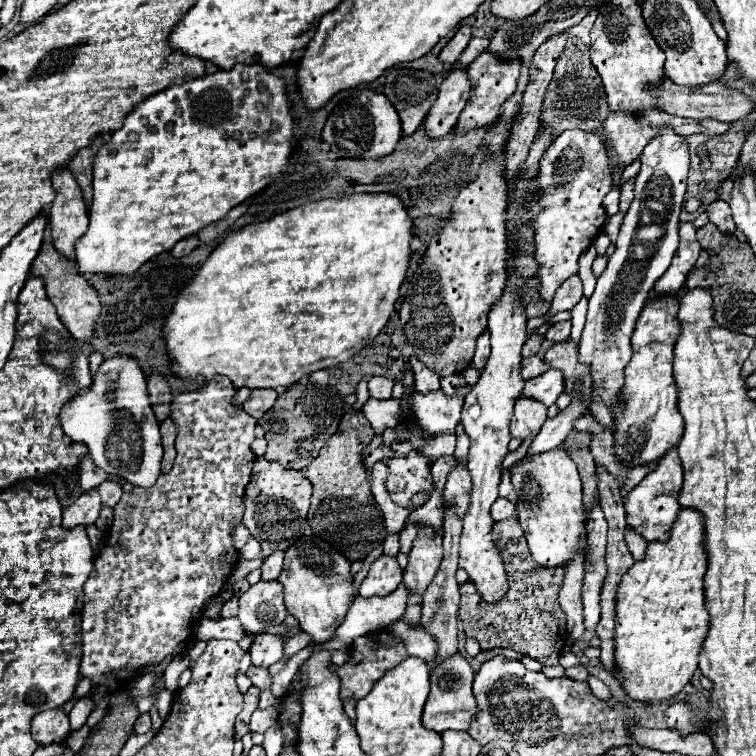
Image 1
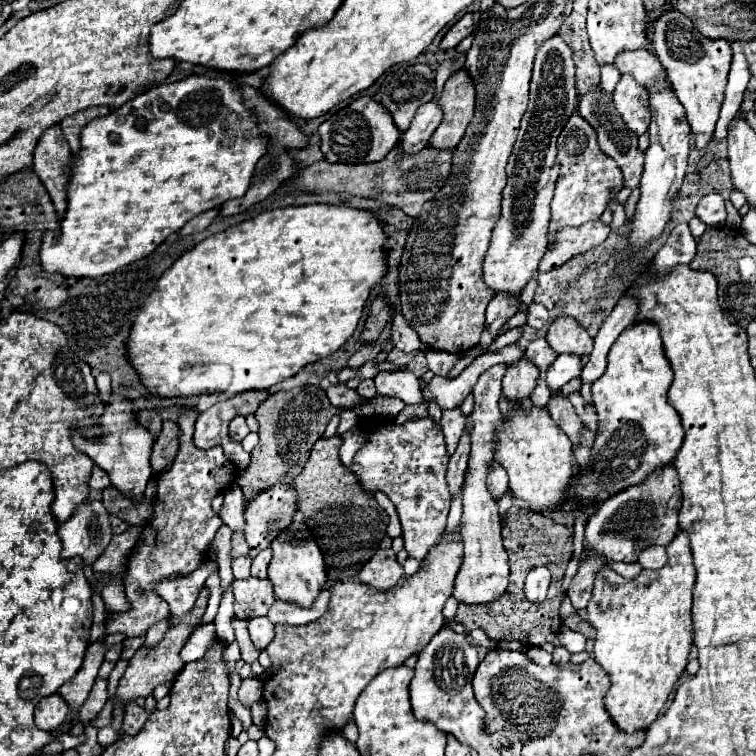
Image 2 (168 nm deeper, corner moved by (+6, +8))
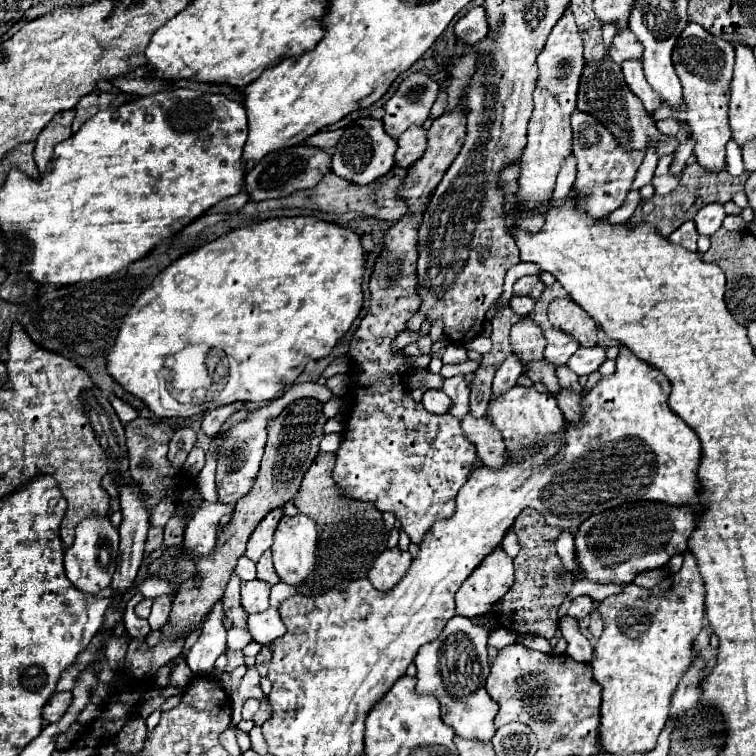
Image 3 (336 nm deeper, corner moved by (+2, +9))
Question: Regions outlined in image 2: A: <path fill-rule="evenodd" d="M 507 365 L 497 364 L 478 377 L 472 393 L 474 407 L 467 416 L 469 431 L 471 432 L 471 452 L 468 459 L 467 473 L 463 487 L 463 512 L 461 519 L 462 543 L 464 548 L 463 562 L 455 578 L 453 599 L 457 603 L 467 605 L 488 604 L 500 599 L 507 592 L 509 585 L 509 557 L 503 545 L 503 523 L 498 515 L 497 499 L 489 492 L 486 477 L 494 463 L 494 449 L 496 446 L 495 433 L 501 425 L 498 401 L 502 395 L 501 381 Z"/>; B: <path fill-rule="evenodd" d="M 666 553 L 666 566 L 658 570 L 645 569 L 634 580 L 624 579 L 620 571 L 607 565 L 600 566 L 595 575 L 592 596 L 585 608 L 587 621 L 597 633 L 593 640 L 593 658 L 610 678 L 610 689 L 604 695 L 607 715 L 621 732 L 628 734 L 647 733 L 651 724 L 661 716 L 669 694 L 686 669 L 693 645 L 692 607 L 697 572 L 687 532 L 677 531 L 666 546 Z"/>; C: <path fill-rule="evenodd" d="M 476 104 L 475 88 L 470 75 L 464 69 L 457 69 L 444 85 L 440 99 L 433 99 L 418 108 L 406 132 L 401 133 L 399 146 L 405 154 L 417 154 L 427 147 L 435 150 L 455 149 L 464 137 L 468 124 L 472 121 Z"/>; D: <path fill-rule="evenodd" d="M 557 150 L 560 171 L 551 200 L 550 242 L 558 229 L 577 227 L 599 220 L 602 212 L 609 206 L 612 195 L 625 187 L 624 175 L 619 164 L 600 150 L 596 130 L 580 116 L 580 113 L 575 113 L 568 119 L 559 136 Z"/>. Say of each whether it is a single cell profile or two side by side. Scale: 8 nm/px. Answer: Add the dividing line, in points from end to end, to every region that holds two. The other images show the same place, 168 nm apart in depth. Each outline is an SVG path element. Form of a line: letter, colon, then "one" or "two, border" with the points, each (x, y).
A: one
B: one
C: two, border (438, 100), (437, 103), (441, 117), (438, 125), (429, 137), (428, 146)
D: one

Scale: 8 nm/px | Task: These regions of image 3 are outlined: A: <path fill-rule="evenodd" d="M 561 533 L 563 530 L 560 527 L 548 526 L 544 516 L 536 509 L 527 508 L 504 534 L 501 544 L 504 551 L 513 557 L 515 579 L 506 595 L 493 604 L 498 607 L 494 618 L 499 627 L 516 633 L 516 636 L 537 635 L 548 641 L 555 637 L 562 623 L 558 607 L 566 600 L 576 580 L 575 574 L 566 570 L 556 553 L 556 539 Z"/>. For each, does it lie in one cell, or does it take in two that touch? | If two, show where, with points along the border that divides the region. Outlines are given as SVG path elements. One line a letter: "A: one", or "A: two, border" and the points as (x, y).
A: two, border (512, 527), (518, 543), (518, 551), (515, 557)

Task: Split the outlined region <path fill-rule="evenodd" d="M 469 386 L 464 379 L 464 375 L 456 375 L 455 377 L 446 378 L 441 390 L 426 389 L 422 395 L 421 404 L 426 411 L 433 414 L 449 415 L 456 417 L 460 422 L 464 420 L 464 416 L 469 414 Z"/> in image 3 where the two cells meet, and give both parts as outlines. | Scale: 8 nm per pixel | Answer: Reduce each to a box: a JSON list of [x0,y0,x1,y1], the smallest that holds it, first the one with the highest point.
[[441,374,470,422],[421,389,451,415]]

